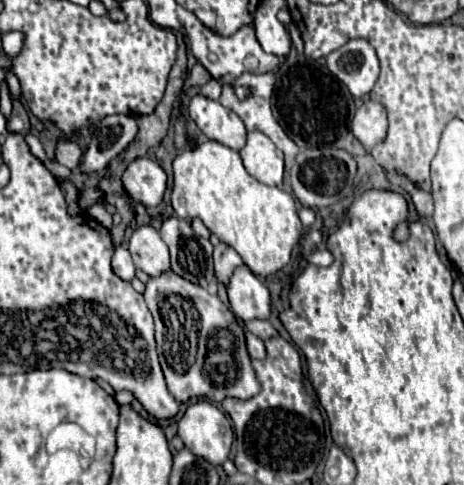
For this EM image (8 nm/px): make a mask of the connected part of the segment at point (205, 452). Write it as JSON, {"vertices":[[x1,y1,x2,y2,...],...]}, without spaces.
{"vertices":[[198,401,190,405,178,421,178,437,196,457,218,467,230,455,234,431,228,417,216,405]]}

